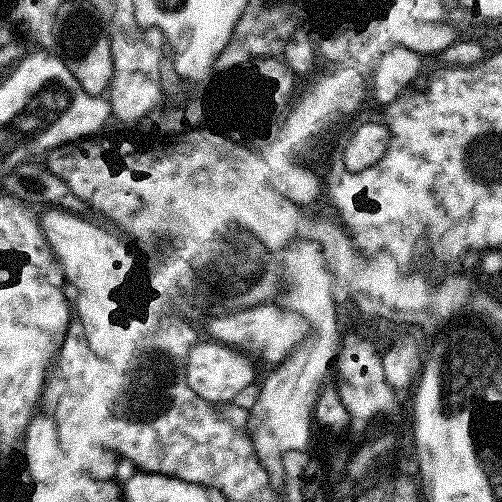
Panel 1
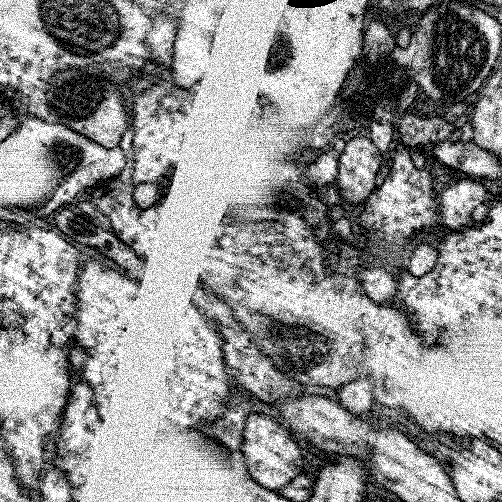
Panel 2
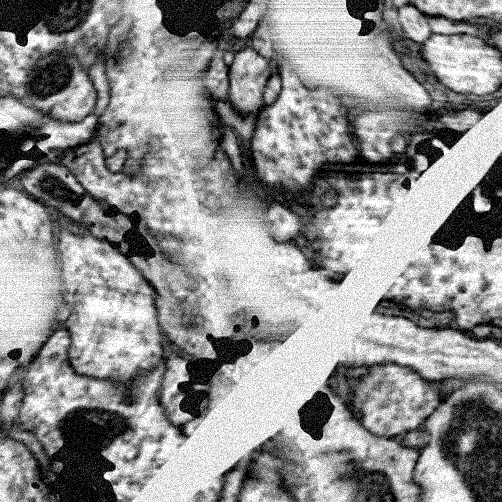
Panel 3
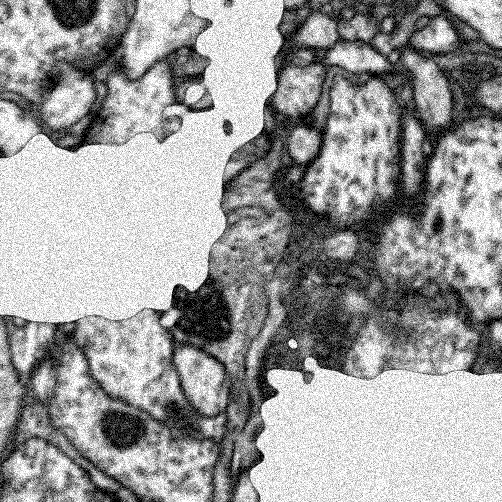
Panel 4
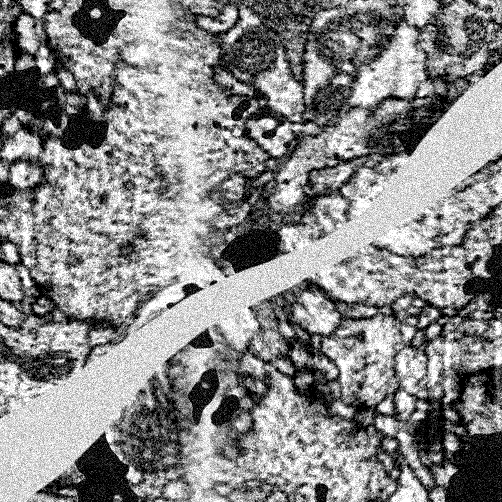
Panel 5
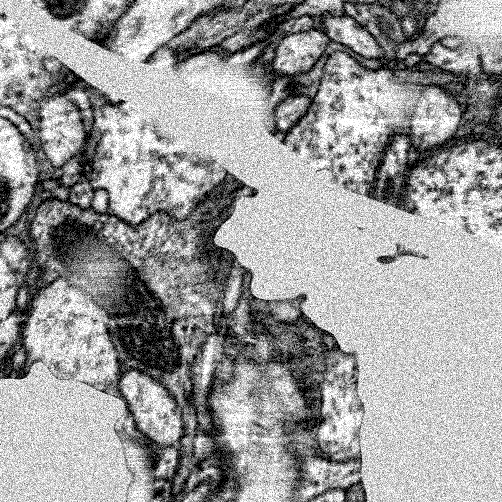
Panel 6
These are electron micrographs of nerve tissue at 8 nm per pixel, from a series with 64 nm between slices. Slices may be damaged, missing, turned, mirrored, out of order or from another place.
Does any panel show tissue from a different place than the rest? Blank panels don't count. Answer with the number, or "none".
5

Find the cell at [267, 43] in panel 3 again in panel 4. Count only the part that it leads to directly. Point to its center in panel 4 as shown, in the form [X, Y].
[299, 57]

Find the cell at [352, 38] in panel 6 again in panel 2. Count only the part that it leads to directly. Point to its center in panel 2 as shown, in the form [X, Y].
[477, 163]

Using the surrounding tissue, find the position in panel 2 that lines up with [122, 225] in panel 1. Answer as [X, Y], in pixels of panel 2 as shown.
[205, 294]

